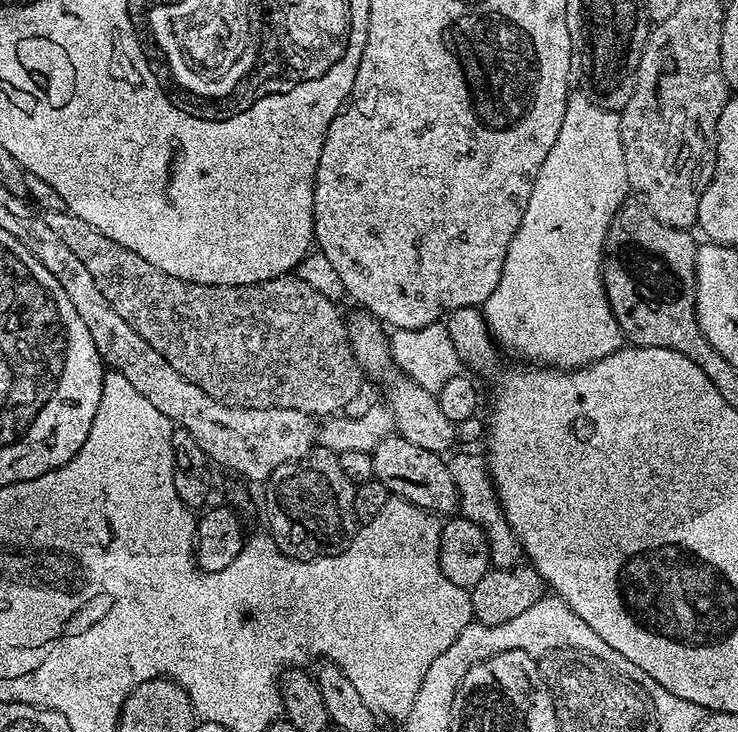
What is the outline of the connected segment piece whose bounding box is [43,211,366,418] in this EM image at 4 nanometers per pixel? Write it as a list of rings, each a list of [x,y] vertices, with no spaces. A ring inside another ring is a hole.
[[[45,211],[43,217],[46,226],[50,226],[50,230],[54,230],[54,234],[58,234],[58,238],[62,238],[62,242],[66,242],[66,246],[70,246],[70,250],[74,250],[74,254],[78,254],[78,258],[82,258],[86,262],[86,266],[96,273],[94,283],[98,285],[98,290],[102,290],[106,302],[110,302],[110,306],[114,306],[114,310],[118,310],[118,314],[122,314],[122,318],[126,318],[126,322],[130,322],[130,326],[134,330],[138,330],[138,334],[142,334],[142,338],[146,338],[146,342],[150,342],[150,346],[154,346],[154,350],[158,350],[158,354],[162,354],[162,358],[166,358],[166,362],[170,362],[170,366],[174,366],[174,370],[178,370],[178,374],[182,374],[182,378],[194,382],[194,386],[198,386],[198,390],[206,390],[206,394],[210,394],[210,398],[239,408],[302,410],[307,416],[313,418],[327,418],[333,414],[343,413],[347,409],[344,407],[359,394],[360,387],[363,386],[364,380],[366,381],[366,374],[360,369],[358,358],[354,356],[354,350],[350,346],[345,317],[340,317],[340,312],[332,305],[330,297],[316,292],[314,285],[299,280],[296,274],[279,276],[273,280],[253,284],[186,282],[182,278],[174,278],[174,274],[166,274],[166,270],[158,270],[154,266],[150,266],[150,262],[146,262],[146,258],[138,258],[138,254],[134,254],[134,250],[126,250],[126,246],[118,246],[114,242],[114,238],[106,238],[106,234],[102,234],[97,228],[90,226],[90,222],[82,222],[82,218],[73,216],[67,211]]]

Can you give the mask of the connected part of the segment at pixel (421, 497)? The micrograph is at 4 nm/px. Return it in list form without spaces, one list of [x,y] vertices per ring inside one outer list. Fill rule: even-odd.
[[[393,434],[385,440],[379,440],[371,454],[375,479],[381,480],[393,497],[408,500],[433,514],[452,514],[457,511],[458,480],[456,484],[451,470],[444,465],[445,457],[441,453],[422,450],[422,446],[406,442],[404,436]]]

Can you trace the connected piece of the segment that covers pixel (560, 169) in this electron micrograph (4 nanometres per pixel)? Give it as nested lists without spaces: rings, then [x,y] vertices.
[[[562,128],[558,134],[558,142],[554,142],[554,150],[546,154],[546,162],[542,162],[542,170],[538,170],[538,178],[534,182],[534,190],[530,190],[530,202],[526,202],[526,214],[522,214],[522,226],[514,234],[510,242],[510,250],[506,254],[506,262],[502,266],[502,274],[498,278],[498,286],[494,294],[490,294],[486,305],[486,319],[495,343],[501,349],[521,356],[521,361],[535,362],[549,368],[571,370],[593,364],[595,360],[606,358],[620,348],[625,347],[626,337],[612,313],[608,296],[604,292],[604,243],[616,211],[629,199],[628,175],[622,150],[622,138],[616,140],[616,128]]]

